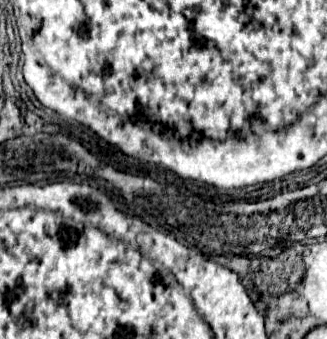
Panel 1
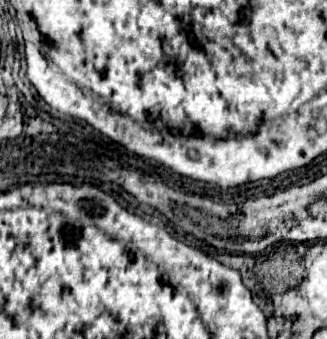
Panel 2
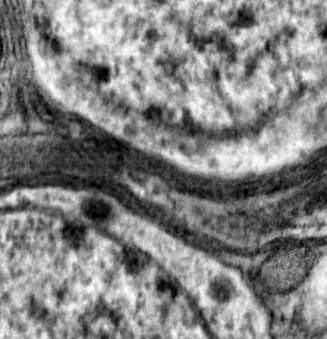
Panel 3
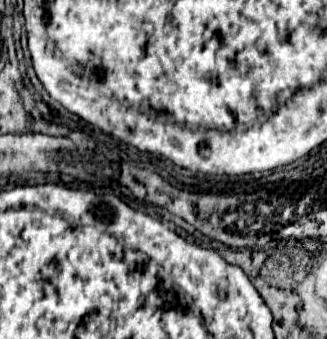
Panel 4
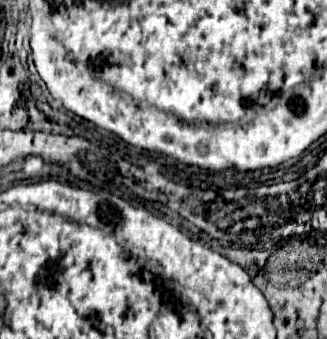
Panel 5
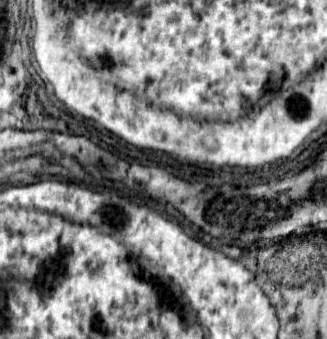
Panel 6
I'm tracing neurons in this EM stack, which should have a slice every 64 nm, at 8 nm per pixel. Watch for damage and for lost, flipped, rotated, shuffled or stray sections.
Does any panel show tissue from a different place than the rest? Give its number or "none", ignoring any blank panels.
none

